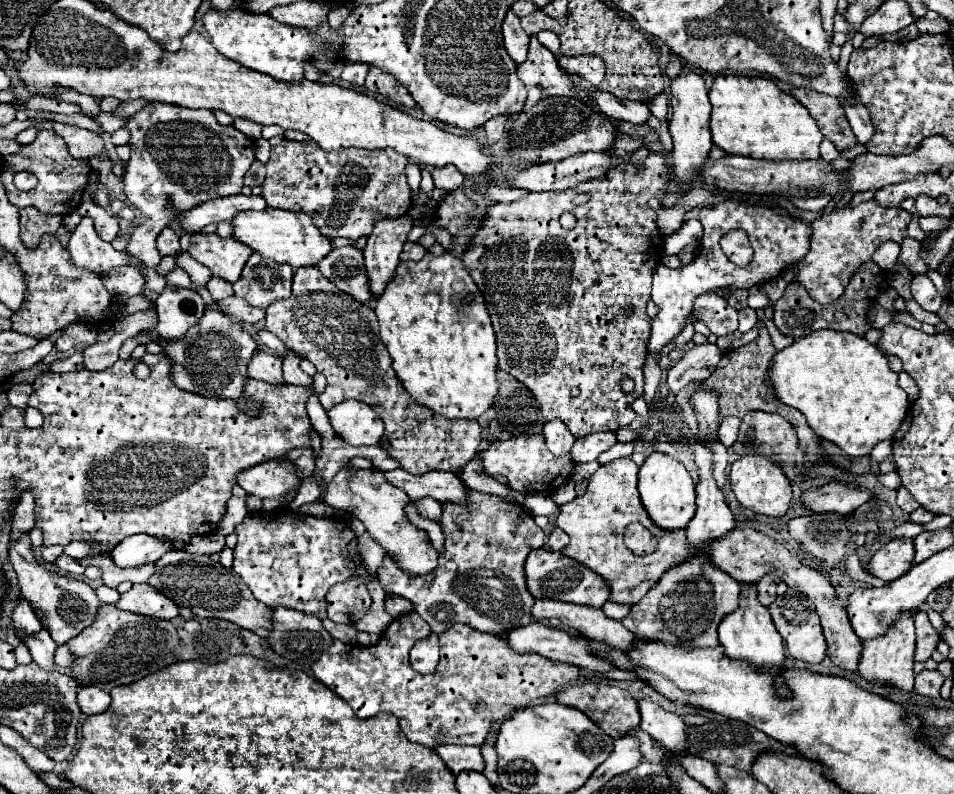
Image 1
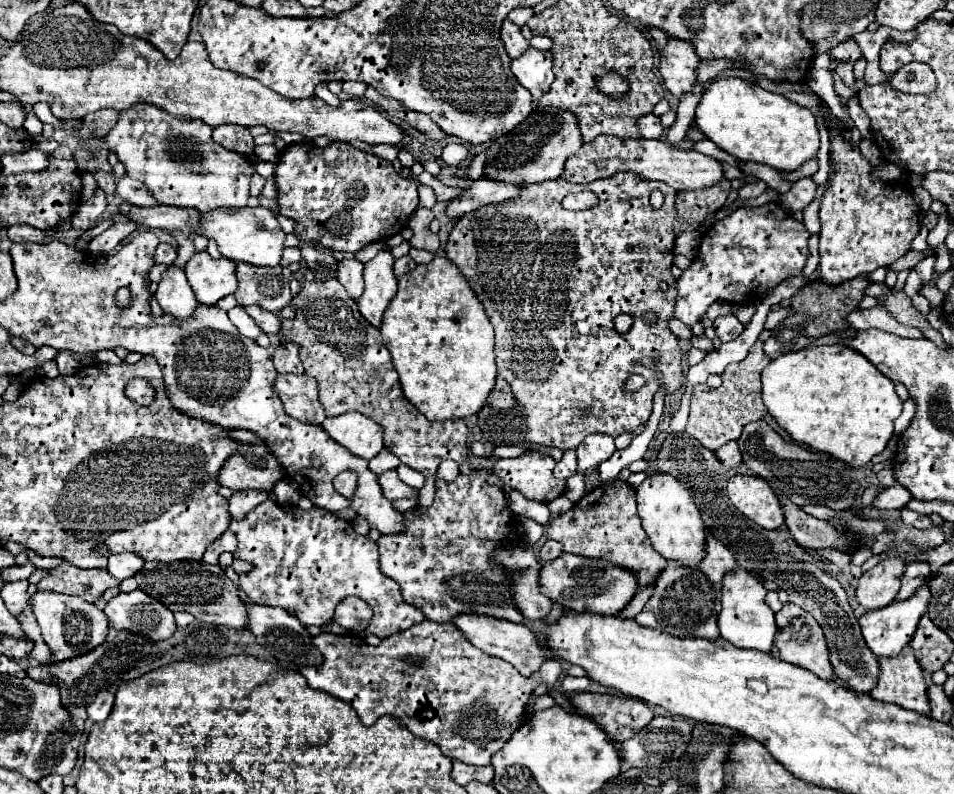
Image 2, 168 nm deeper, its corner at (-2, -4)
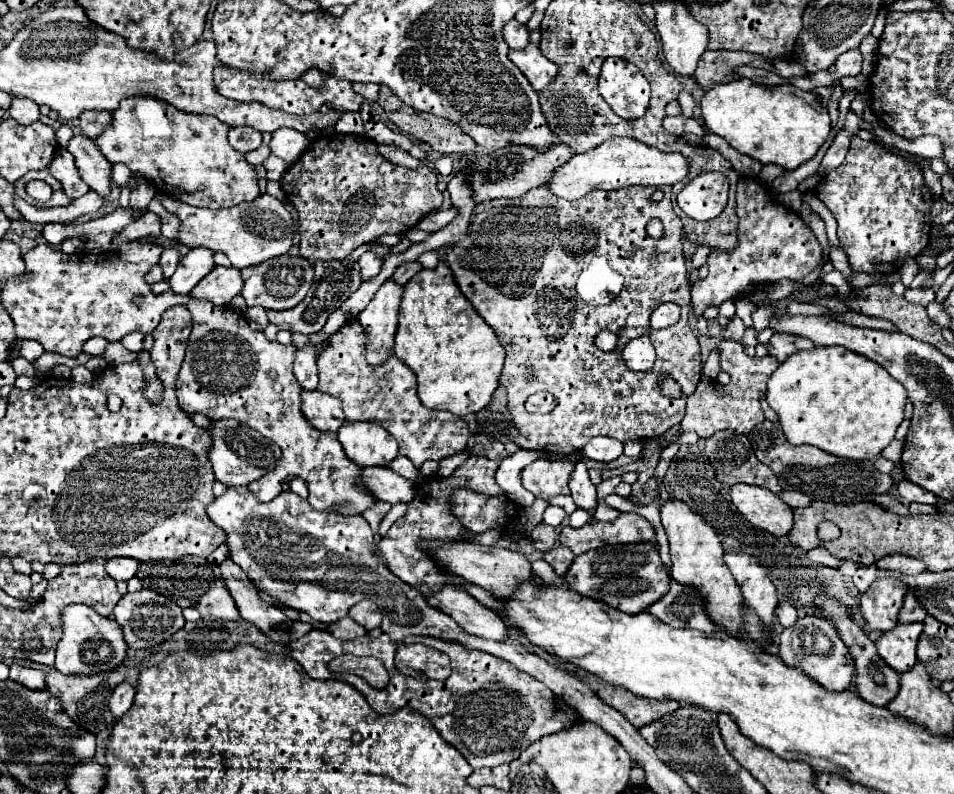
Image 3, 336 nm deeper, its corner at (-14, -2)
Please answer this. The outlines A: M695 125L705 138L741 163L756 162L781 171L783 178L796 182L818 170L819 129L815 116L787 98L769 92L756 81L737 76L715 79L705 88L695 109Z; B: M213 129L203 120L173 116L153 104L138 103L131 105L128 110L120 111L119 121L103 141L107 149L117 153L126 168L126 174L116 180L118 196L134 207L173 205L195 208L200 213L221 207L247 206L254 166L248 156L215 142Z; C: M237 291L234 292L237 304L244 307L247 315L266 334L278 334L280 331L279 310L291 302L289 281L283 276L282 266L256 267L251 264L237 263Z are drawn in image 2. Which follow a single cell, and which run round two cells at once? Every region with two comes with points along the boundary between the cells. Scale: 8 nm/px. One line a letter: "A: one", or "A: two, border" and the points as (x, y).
A: two, border (816, 157), (805, 161), (791, 171), (784, 171), (782, 173)
B: two, border (126, 174), (140, 181), (160, 204)
C: two, border (244, 307), (255, 304), (277, 313)

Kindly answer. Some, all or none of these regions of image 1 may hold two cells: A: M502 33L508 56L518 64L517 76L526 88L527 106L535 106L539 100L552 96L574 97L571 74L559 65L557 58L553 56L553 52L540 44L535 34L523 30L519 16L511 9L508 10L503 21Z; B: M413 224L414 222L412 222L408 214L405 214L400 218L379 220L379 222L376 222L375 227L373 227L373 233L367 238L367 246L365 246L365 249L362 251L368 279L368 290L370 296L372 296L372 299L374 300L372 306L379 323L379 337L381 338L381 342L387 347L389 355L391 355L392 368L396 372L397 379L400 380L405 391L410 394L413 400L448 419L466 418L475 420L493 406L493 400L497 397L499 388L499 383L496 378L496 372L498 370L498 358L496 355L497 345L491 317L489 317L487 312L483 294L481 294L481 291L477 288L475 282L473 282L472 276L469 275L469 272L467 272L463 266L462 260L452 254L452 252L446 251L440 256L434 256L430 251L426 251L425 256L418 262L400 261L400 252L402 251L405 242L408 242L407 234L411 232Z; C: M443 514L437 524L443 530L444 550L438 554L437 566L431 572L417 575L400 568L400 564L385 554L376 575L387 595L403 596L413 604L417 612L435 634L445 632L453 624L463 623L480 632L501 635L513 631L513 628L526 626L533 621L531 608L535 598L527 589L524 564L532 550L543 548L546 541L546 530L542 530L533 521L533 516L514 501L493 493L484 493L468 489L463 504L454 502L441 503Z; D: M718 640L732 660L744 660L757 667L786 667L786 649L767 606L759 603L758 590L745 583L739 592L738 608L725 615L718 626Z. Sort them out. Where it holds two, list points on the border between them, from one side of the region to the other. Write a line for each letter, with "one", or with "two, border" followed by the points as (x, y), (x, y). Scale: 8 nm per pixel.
A: two, border (531, 34), (525, 58), (518, 64)
B: two, border (400, 261), (395, 268), (394, 277), (374, 300)
C: one
D: one

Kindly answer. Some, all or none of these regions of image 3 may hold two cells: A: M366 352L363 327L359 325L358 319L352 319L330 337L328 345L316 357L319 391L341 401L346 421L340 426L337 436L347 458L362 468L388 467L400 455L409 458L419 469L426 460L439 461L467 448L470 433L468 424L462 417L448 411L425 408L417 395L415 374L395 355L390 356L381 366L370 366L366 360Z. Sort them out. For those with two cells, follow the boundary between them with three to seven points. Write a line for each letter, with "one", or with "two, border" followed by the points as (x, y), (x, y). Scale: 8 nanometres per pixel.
A: two, border (345, 421), (373, 421), (380, 425), (396, 442), (399, 454)

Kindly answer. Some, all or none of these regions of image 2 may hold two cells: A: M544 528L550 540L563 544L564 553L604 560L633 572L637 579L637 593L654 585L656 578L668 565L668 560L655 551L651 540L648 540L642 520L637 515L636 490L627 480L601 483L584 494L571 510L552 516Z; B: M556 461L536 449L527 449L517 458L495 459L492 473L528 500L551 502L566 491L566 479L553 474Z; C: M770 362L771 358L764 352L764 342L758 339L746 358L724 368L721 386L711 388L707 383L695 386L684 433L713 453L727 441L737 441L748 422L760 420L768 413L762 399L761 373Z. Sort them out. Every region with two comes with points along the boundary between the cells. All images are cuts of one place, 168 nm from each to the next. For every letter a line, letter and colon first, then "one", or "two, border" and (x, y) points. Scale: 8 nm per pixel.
A: one
B: one
C: one

